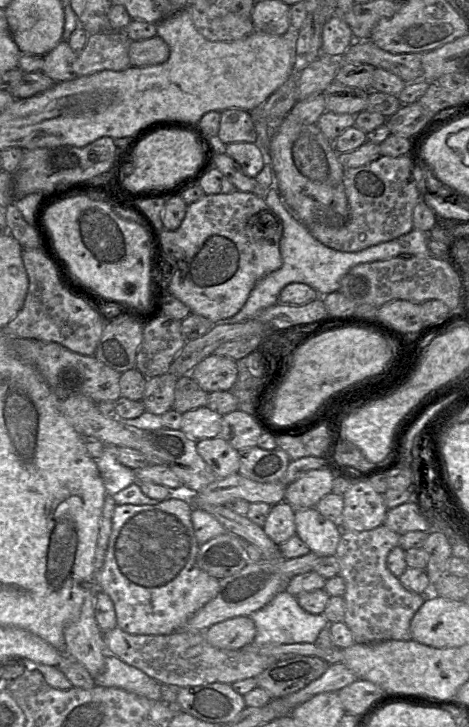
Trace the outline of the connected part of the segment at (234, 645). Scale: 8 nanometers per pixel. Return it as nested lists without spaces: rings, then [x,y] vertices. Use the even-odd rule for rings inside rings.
[[[239,616],[209,627],[203,635],[216,648],[236,650],[254,641],[256,627],[249,616]]]

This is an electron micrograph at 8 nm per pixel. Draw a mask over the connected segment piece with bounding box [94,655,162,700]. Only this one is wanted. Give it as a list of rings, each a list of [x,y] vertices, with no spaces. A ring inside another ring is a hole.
[[[114,655],[105,657],[103,671],[94,681],[96,686],[120,688],[150,700],[162,700],[159,682]]]

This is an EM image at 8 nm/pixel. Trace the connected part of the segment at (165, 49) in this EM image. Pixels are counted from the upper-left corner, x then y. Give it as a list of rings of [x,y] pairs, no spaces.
[[[159,36],[141,41],[132,41],[129,59],[133,67],[146,67],[166,62],[170,56],[168,44]]]

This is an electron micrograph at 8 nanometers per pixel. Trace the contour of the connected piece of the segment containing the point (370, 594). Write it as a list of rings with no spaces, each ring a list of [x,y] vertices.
[[[384,525],[369,531],[342,531],[334,556],[340,565],[339,576],[346,585],[343,596],[346,604],[344,623],[351,631],[354,643],[371,644],[412,639],[411,620],[427,595],[405,588],[386,566],[389,552],[399,546],[400,536]]]

